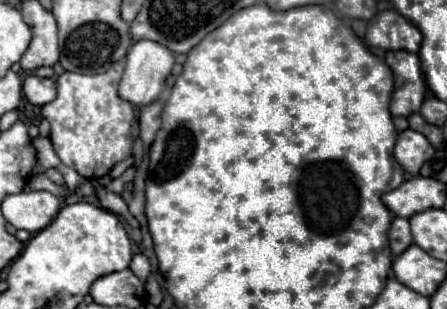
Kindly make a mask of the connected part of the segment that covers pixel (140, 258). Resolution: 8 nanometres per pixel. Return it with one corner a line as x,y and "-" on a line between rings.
136,254
136,256
132,258
130,270
132,270
142,282
146,282
148,276
150,276
150,262
148,262
148,258
146,258
144,254

